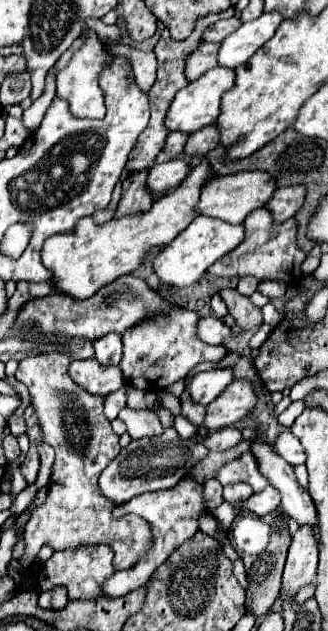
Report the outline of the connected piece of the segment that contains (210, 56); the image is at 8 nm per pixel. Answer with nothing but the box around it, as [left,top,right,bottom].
[186,43,220,81]

